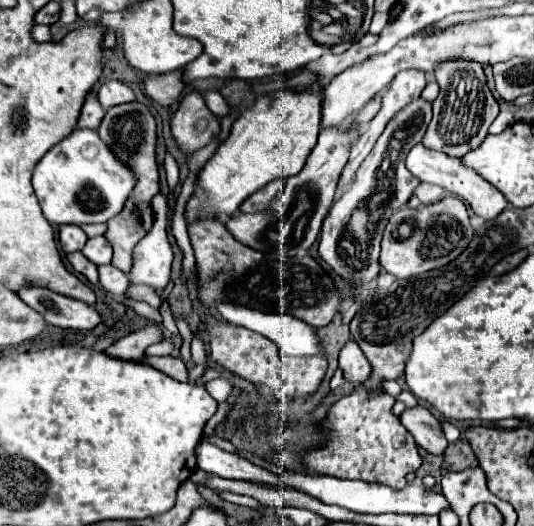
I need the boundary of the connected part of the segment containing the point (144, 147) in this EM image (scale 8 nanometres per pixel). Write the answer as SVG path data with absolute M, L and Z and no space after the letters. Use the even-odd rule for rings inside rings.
M134 101L134 103L122 105L122 107L108 109L104 121L98 127L98 133L102 135L102 139L106 143L110 143L110 147L114 147L114 153L124 163L130 163L130 167L134 167L134 171L138 175L138 183L136 183L134 191L130 193L126 207L122 209L122 213L118 213L114 219L108 221L108 231L104 233L104 237L114 247L112 265L124 273L130 273L132 249L150 231L152 219L154 219L150 201L158 193L158 167L156 167L156 153L154 153L156 151L156 121L146 105Z

